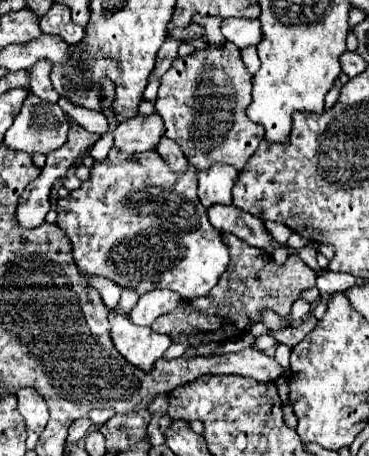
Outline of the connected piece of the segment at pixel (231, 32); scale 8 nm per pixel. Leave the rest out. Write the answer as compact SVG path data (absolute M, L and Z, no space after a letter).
M227 18L223 20L223 36L237 44L239 48L245 46L257 46L263 38L261 22L259 20L245 20L245 18Z

